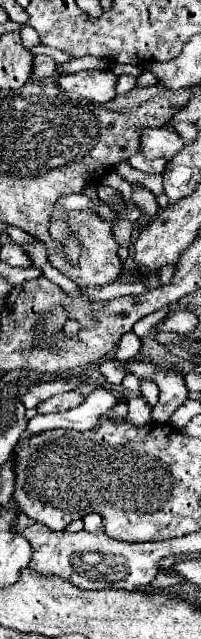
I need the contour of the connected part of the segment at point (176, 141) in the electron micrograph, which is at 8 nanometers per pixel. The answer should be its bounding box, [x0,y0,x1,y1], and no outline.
[140,128,180,160]

